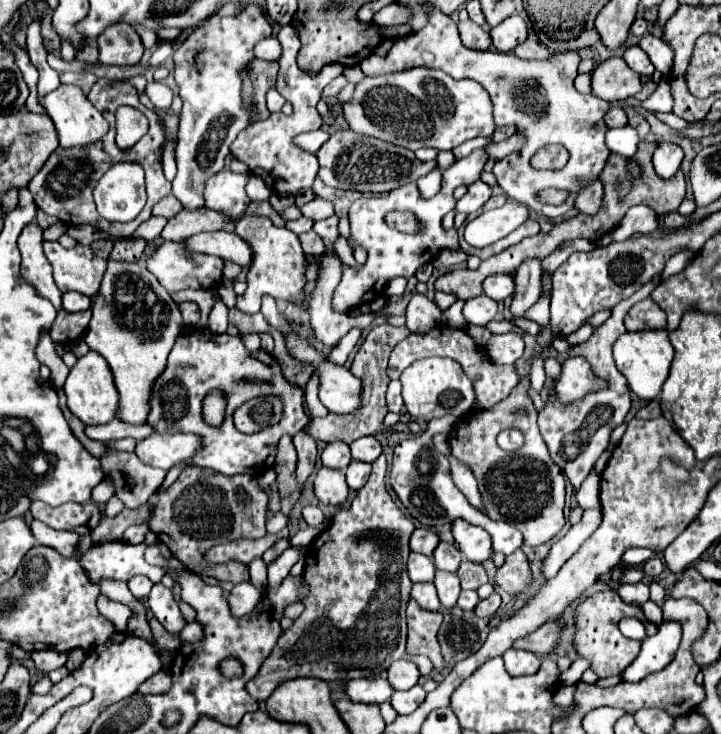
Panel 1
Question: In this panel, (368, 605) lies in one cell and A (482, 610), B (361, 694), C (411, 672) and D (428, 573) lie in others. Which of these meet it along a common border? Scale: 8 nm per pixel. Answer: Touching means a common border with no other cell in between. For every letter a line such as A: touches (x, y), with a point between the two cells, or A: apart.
A: apart
B: touches (364, 677)
C: touches (394, 660)
D: touches (407, 570)

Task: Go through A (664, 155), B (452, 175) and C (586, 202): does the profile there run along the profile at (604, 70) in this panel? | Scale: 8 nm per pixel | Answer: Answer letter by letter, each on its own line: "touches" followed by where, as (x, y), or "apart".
A: apart
B: apart
C: apart

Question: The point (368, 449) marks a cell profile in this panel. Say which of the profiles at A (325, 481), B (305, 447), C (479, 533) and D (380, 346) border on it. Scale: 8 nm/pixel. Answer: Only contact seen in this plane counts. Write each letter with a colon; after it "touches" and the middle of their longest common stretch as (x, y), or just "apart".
A: apart
B: apart
C: apart
D: touches (362, 436)

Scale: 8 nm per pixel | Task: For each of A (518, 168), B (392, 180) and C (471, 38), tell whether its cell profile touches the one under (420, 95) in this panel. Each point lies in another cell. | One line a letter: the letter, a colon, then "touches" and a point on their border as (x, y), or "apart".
A: touches (450, 76)
B: touches (380, 139)
C: apart

